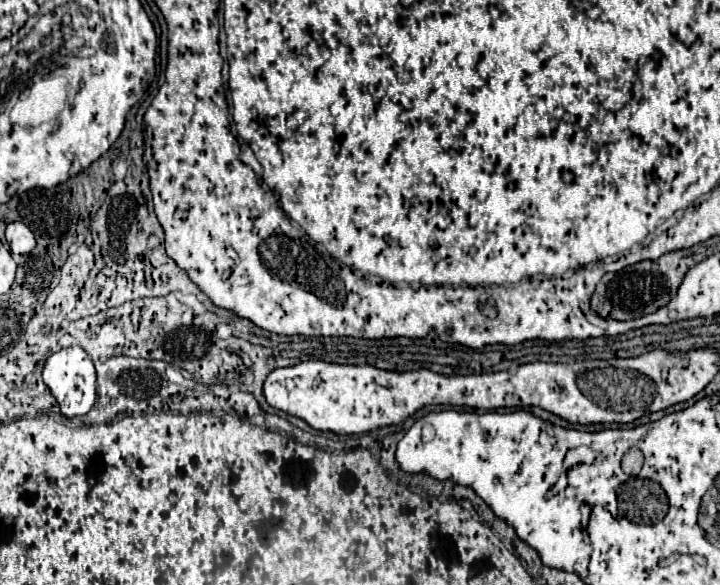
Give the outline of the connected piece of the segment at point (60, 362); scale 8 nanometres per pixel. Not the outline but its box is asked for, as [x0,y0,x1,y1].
[42,346,96,418]

